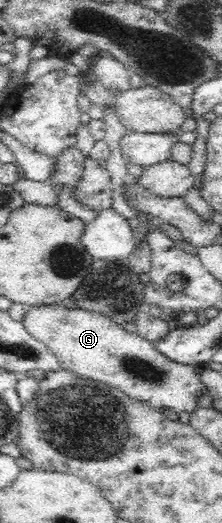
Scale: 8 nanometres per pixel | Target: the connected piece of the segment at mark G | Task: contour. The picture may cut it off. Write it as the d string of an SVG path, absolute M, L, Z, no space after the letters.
M58 304L29 306L22 322L34 338L58 357L64 370L80 378L102 381L136 401L148 403L152 408L160 411L168 408L177 414L196 412L196 398L206 392L199 367L166 358L154 348L153 342L126 331L102 313Z

